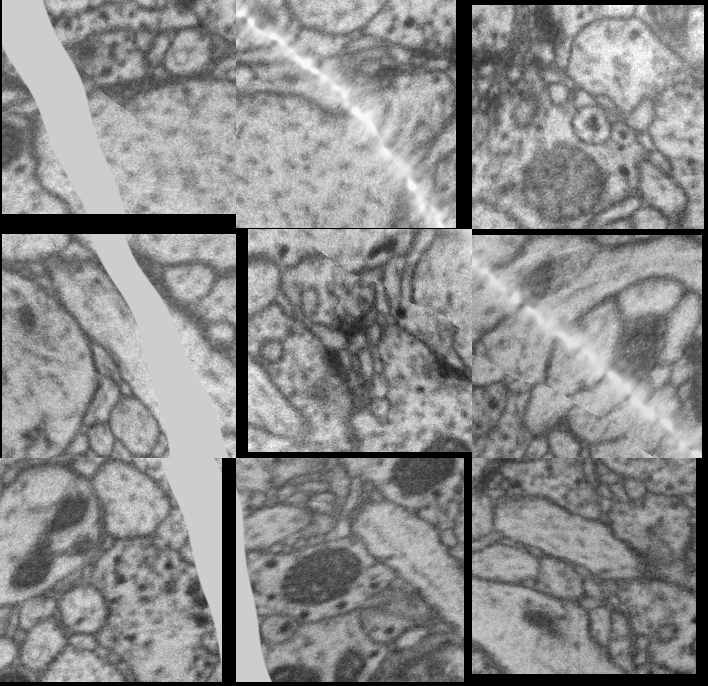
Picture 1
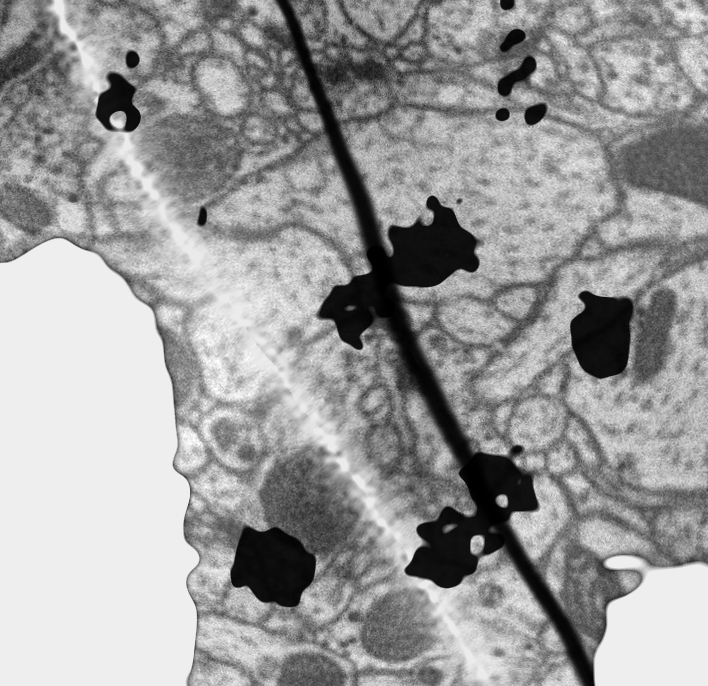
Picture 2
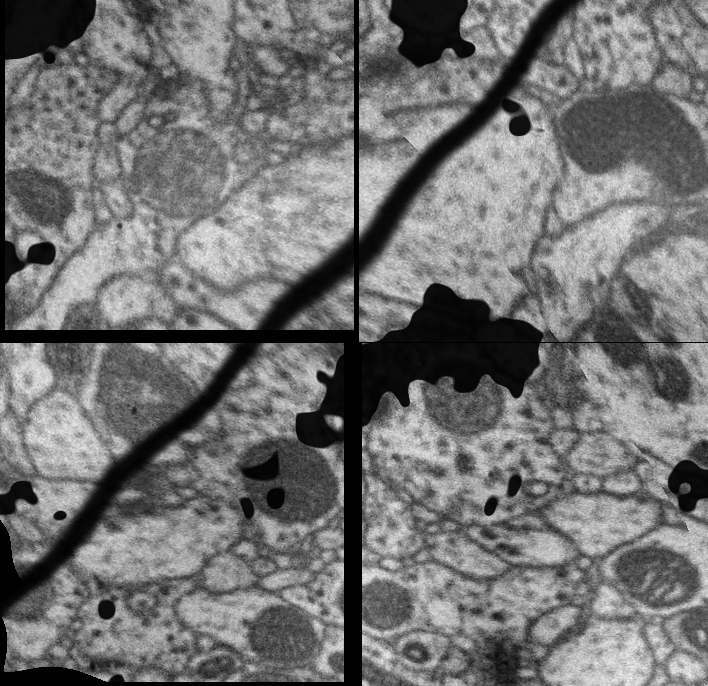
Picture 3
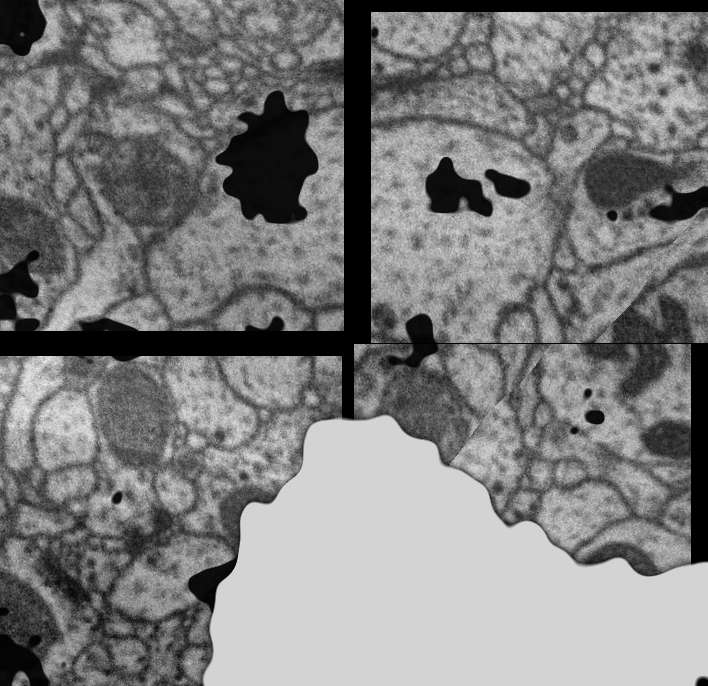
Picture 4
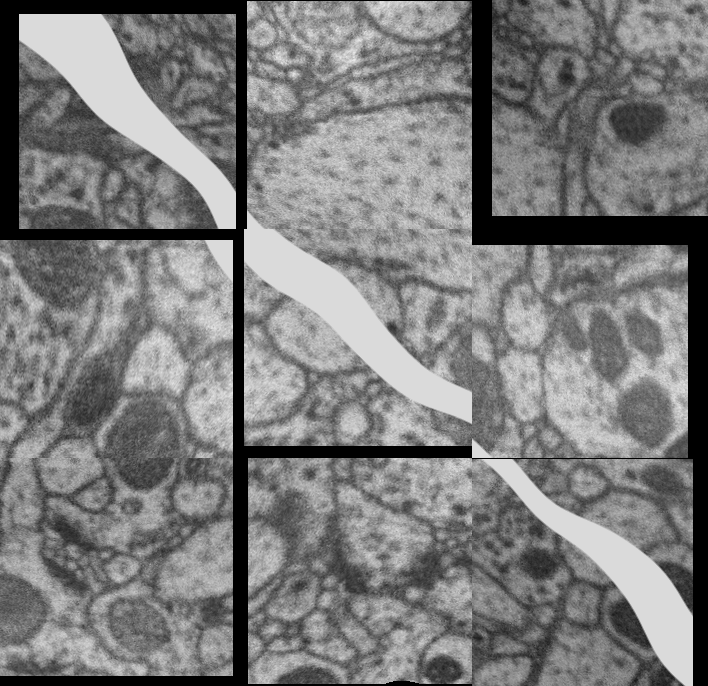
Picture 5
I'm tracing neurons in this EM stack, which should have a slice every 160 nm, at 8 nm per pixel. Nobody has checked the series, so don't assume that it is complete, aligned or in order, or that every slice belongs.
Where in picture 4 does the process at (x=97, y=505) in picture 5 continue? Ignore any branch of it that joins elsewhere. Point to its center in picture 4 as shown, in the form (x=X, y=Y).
(x=60, y=487)

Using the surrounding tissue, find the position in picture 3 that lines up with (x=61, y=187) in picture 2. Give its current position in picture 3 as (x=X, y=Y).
(x=67, y=168)

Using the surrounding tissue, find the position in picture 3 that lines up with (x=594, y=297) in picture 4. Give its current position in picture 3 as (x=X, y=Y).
(x=574, y=256)

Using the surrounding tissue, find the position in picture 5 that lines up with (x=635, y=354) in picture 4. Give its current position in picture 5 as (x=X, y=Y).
(x=641, y=381)

